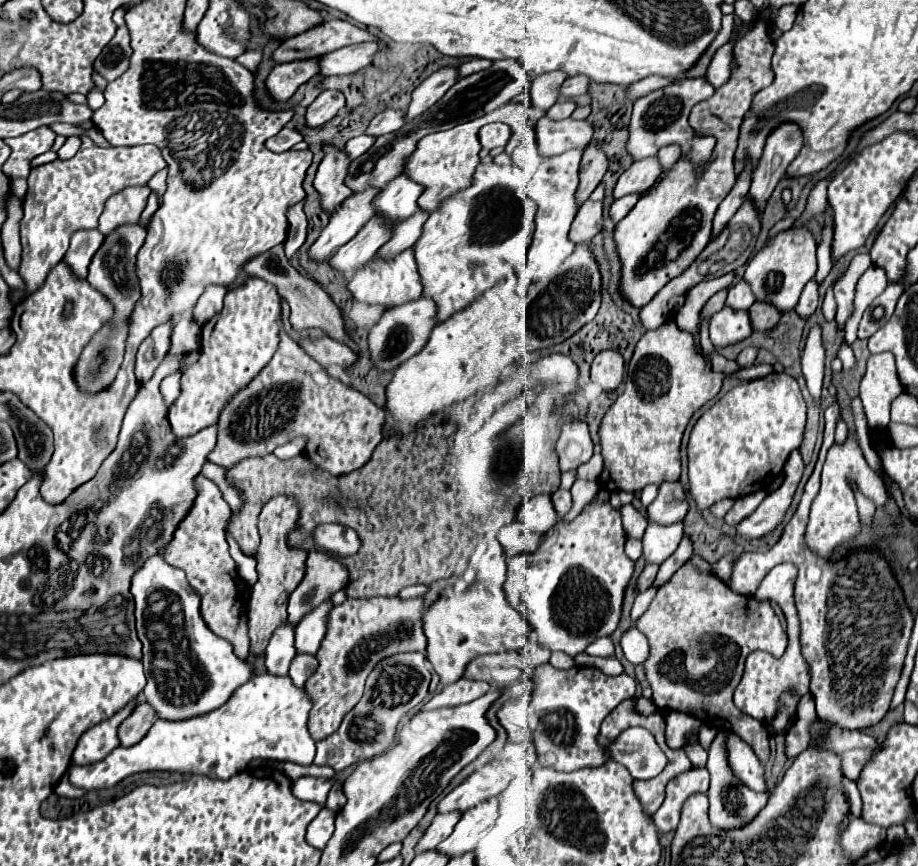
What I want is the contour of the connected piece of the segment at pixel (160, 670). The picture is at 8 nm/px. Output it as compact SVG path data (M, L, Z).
M149 557L137 571L131 581L131 593L135 599L135 617L137 633L143 643L143 667L147 685L143 689L147 703L155 709L159 719L165 721L183 721L199 717L219 709L231 693L249 681L251 667L233 655L229 641L217 637L209 631L199 613L199 597L187 583L187 577L181 569L171 567L163 557Z

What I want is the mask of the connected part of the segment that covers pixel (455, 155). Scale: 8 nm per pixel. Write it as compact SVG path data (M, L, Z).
M507 103L501 109L495 109L493 113L487 113L479 119L461 123L453 129L447 131L439 131L439 133L431 133L427 137L423 137L415 149L415 153L411 153L411 157L405 161L403 165L403 173L423 185L423 193L419 195L417 207L425 213L433 213L447 197L451 197L451 193L457 193L459 189L467 189L467 185L471 185L471 177L477 169L477 165L481 163L479 159L479 139L477 139L477 131L479 127L493 123L493 121L503 121L503 123L511 123L511 127L517 127L517 121L521 121L525 117L525 105L521 103Z

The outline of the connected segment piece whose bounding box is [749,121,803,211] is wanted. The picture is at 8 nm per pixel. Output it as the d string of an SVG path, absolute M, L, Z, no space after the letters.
M793 121L779 125L767 137L763 155L757 163L757 169L753 171L753 183L749 189L757 209L763 211L765 201L769 199L777 183L783 179L787 167L799 155L801 147L803 147L803 129L799 129L799 125Z

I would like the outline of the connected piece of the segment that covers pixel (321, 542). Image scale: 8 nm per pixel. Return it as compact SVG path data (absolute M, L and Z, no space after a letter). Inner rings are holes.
M319 525L319 529L313 529L313 541L323 551L335 553L339 557L355 555L361 545L357 533L343 525Z

